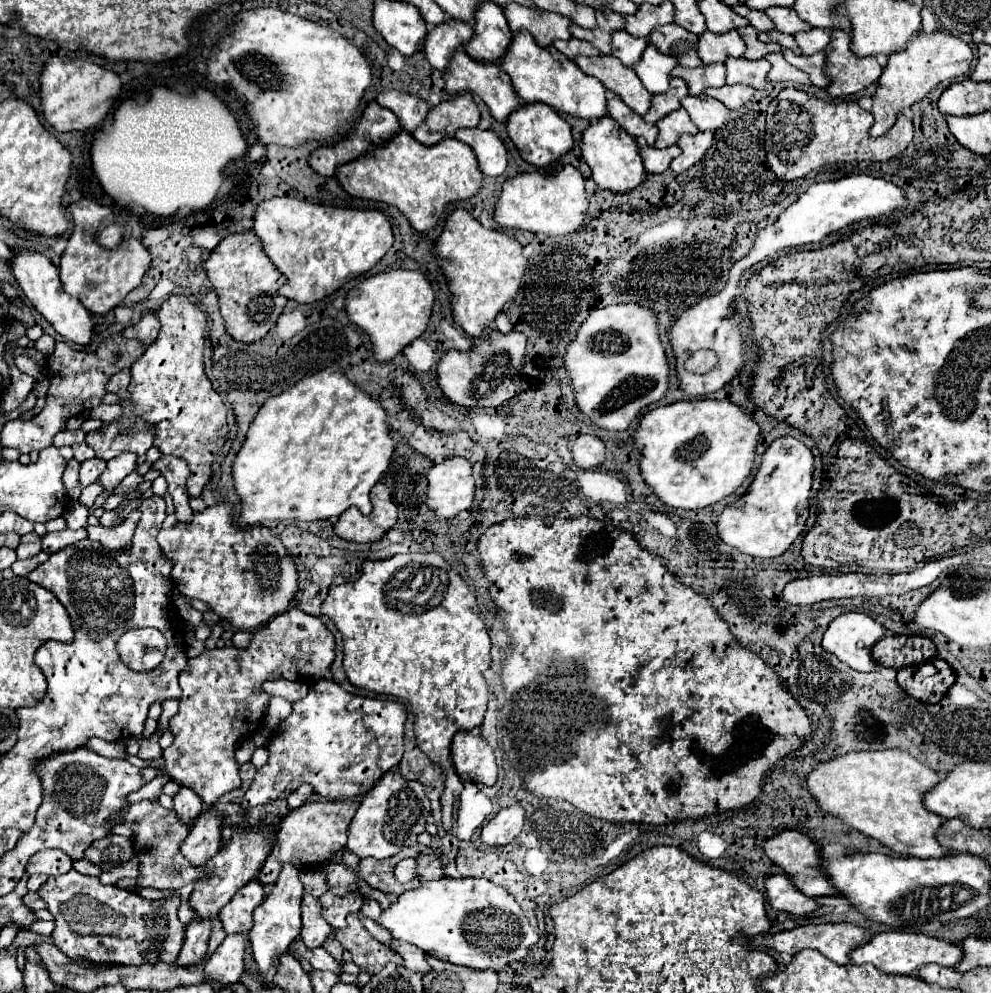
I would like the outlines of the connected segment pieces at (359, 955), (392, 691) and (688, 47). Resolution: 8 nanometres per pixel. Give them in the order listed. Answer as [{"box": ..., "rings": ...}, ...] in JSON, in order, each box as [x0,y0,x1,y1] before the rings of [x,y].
[{"box":[334,913,404,975],"rings":[[[358,913],[348,917],[348,927],[346,929],[336,929],[334,937],[342,943],[344,949],[352,953],[352,961],[360,967],[360,971],[366,971],[368,975],[380,973],[388,963],[394,965],[404,965],[402,957],[394,953],[390,947],[378,943],[358,921]]]},{"box":[322,553,492,831],"rings":[[[408,553],[394,555],[384,561],[366,561],[358,581],[332,585],[326,603],[322,603],[322,615],[328,615],[342,633],[344,671],[352,685],[372,693],[394,695],[410,703],[416,717],[416,743],[420,751],[426,753],[432,763],[440,765],[442,773],[446,775],[440,803],[444,829],[450,831],[454,803],[464,787],[450,761],[450,743],[458,731],[472,731],[474,727],[482,725],[488,703],[488,689],[482,675],[490,667],[492,643],[476,605],[476,597],[470,593],[462,577],[442,559],[442,555]]]},{"box":[650,23,702,67],"rings":[[[676,23],[662,25],[650,33],[650,41],[662,51],[672,57],[684,67],[698,67],[702,61],[698,61],[698,35],[682,29]]]}]

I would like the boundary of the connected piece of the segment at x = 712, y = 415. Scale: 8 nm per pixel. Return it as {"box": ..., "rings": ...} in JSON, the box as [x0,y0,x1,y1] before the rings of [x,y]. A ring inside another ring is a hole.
{"box":[636,399,760,509],"rings":[[[690,399],[648,411],[636,429],[640,473],[652,493],[674,509],[702,509],[734,493],[750,475],[760,427],[744,411],[718,399]]]}

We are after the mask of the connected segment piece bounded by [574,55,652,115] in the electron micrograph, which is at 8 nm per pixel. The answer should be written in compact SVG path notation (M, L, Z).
M614 55L600 57L576 57L574 63L586 73L596 77L606 89L614 91L634 113L644 115L650 109L650 93L638 79L638 75L622 65Z

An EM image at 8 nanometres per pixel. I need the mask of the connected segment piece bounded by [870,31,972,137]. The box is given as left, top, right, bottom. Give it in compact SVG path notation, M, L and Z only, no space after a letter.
M920 31L914 37L910 37L906 49L888 55L888 65L884 67L884 73L878 79L878 87L872 95L874 125L870 129L870 135L872 137L884 135L894 125L896 115L902 109L926 97L938 83L966 75L970 71L970 63L972 63L972 49L956 35L942 33L942 31L934 31L934 33Z

